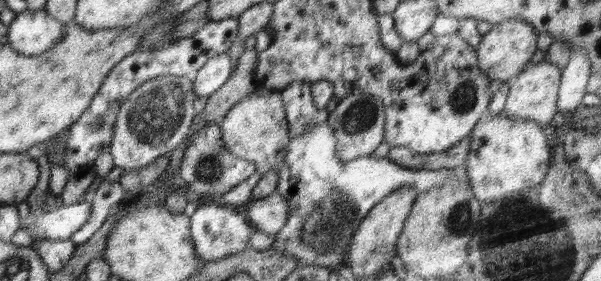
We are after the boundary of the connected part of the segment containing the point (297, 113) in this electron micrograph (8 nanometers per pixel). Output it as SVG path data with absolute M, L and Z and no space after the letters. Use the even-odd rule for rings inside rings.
M304 81L290 83L281 92L281 98L288 120L288 129L290 135L294 137L298 137L306 127L312 129L328 119L328 110L314 107L310 83Z

